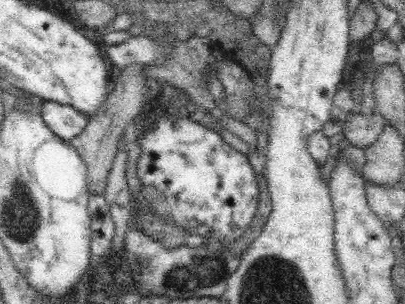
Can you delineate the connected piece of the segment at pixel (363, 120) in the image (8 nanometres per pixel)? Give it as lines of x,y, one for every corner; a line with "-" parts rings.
379,112
352,115
346,119
343,133
347,142
365,149
378,140
377,136
383,131
386,123
385,118

